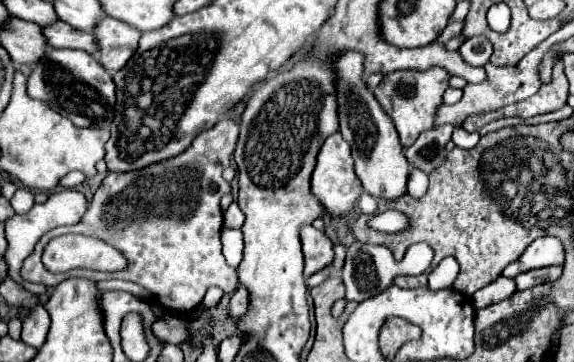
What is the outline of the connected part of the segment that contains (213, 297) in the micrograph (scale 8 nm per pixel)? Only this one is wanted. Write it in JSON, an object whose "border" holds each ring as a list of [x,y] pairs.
{"border":[[[211,287],[206,292],[206,294],[204,296],[204,299],[202,301],[202,304],[206,308],[214,307],[215,305],[218,304],[218,302],[222,298],[223,294],[224,293],[223,293],[223,291],[220,288],[218,288],[218,287]]]}

